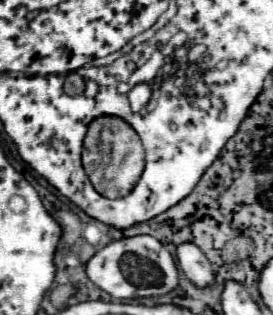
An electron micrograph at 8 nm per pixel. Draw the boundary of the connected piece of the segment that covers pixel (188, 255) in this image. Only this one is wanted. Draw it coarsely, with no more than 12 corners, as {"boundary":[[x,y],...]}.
{"boundary":[[195,244],[177,248],[179,268],[197,288],[215,284],[211,262]]}

